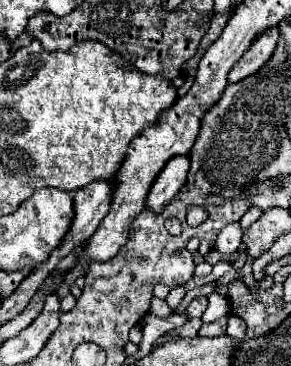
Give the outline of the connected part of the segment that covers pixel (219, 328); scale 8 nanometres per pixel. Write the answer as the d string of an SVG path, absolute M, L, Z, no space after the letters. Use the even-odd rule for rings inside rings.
M227 316L211 322L211 324L203 324L199 334L201 336L223 336L225 334L225 328L227 328Z

